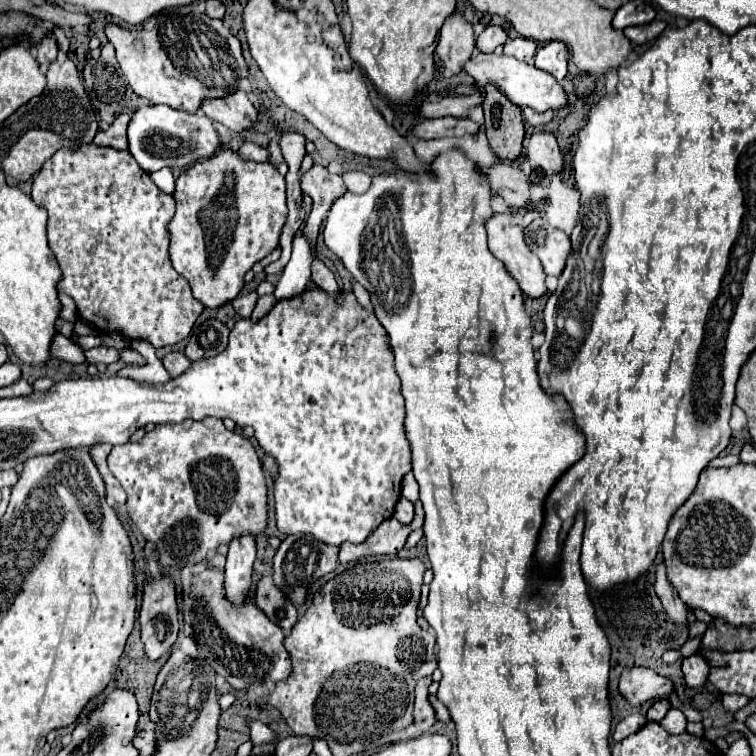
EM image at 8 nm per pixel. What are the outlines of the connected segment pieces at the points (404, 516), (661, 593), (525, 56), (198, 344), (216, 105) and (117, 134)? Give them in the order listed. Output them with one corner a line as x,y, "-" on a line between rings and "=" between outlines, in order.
400,498
398,506
396,506
396,512
394,512
394,518
402,524
410,524
412,522
412,516
414,516
414,506
410,500
406,498
=
658,564
656,566
656,580
654,580
654,590
666,610
666,614
676,622
676,624
686,624
686,606
678,596
678,590
670,584
666,576
666,566
=
510,38
506,44
504,44
504,54
508,56
514,56
522,62
532,62
534,54
536,54
536,42
534,40
528,40
528,38
=
210,318
192,330
184,354
192,362
218,356
228,344
228,332
230,330
220,320
=
236,90
224,98
208,98
200,104
200,110
216,122
222,122
234,132
242,132
256,122
258,110
250,104
244,90
=
120,114
106,132
100,130
94,136
94,144
96,146
110,146
114,150
128,150
128,146
126,146
126,126
128,126
128,120
130,120
128,114

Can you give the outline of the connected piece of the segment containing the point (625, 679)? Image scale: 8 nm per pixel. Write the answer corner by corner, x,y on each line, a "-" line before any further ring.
624,668
620,674
620,684
618,684
620,694
632,704
640,706
650,698
668,698
670,692
674,690
674,682
658,676
650,668

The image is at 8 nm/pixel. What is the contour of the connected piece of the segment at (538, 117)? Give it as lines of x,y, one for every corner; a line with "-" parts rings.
524,108
524,110
522,110
522,114
524,114
526,122
528,122
528,124
532,124
532,126
544,126
544,124
548,124
548,122
552,120
552,116
554,116
554,112
552,112
552,110
536,112
536,110
532,110
532,108

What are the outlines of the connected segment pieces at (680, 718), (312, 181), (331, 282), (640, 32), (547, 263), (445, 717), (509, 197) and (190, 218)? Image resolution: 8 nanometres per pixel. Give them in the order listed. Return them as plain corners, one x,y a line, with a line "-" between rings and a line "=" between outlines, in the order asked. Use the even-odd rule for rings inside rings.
670,708
664,720
660,722
670,734
682,734
686,730
686,718
678,708
=
314,164
308,172
302,174
300,188
314,202
312,212
304,226
304,236
308,236
312,242
316,242
322,218
330,210
330,204
346,192
346,186
344,186
344,180
340,174
330,174
324,166
=
314,258
314,264
312,264
312,280
314,280
316,286
320,286
322,290
330,290
330,292
340,290
340,286
336,284
334,274
332,274
322,262
318,262
318,258
=
652,20
650,24
644,24
644,26
632,26
628,30
624,30
626,38
630,38
634,44
644,44
644,42
650,42
654,40
662,30
666,28
666,24
662,20
=
536,218
524,228
524,242
540,258
542,268
550,276
558,276
564,270
570,256
570,238
558,228
552,228
544,218
=
432,688
432,692
430,692
430,704
434,706
434,710
436,710
436,718
438,718
440,722
450,722
450,712
448,712
448,708
436,698
434,688
=
498,162
492,168
482,168
486,174
492,192
502,196
510,206
514,208
524,208
532,204
532,194
530,194
530,176
520,170
518,166
514,168
512,164
=
226,148
182,172
176,178
174,198
176,214
168,222
172,266
190,282
196,300
206,308
218,310
240,294
244,288
244,274
278,246
280,230
288,216
284,178
272,164
242,160
238,152

